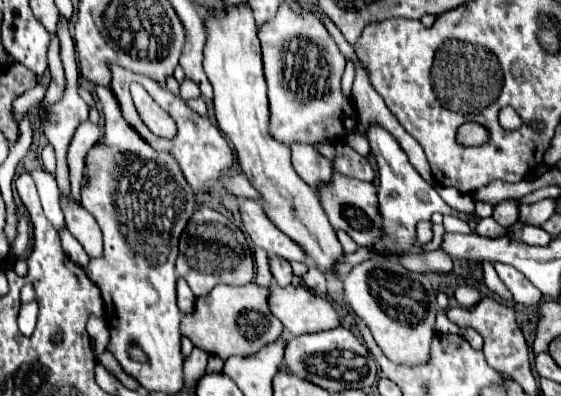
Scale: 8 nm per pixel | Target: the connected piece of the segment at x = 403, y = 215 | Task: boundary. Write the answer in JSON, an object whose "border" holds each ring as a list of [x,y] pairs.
{"border":[[[372,127],[368,131],[368,141],[370,141],[374,157],[378,161],[378,167],[380,167],[378,211],[380,211],[380,217],[382,217],[384,235],[378,243],[370,245],[370,249],[376,255],[380,255],[380,257],[390,257],[390,255],[398,257],[402,253],[408,253],[416,243],[416,223],[418,221],[430,221],[432,213],[454,215],[454,217],[458,217],[466,223],[470,221],[468,213],[460,213],[460,211],[454,211],[452,207],[448,207],[442,201],[442,197],[436,193],[436,189],[418,175],[418,171],[410,165],[406,153],[400,149],[398,141],[388,131],[384,131],[382,127]]]}

